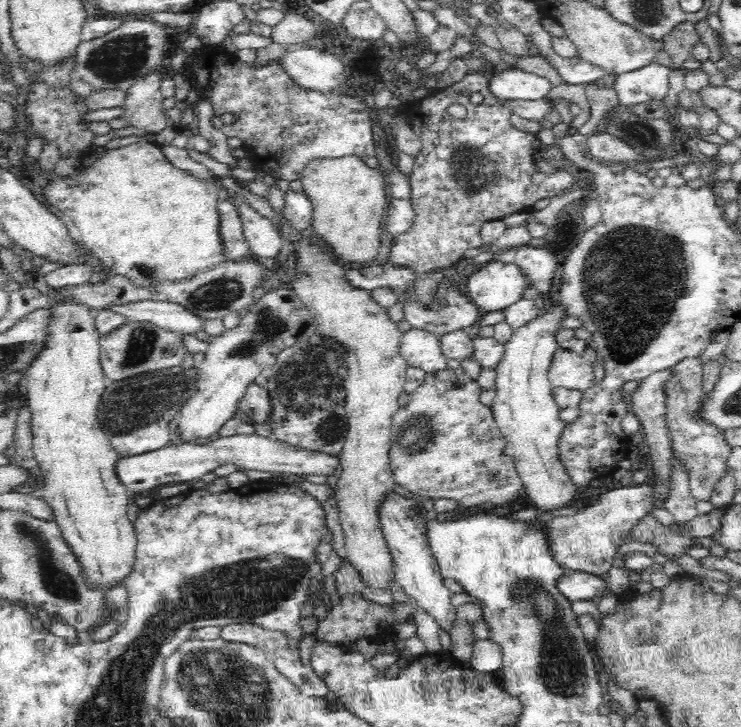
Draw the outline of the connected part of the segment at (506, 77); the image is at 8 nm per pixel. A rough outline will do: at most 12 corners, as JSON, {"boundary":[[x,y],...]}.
{"boundary":[[506,66],[489,75],[499,100],[543,100],[547,78]]}

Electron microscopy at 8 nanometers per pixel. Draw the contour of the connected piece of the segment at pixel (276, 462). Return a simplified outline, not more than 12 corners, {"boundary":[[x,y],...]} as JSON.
{"boundary":[[262,436],[167,445],[119,458],[136,496],[232,463],[270,474],[326,475],[339,458]]}

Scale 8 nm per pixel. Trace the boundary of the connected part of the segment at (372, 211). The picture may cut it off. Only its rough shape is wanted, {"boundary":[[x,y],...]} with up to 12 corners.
{"boundary":[[356,156],[303,170],[312,234],[341,262],[380,252],[386,186]]}

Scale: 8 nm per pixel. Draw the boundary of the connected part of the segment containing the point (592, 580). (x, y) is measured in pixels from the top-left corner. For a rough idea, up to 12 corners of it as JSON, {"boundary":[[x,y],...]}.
{"boundary":[[574,571],[560,578],[559,590],[570,600],[614,595],[600,576]]}

